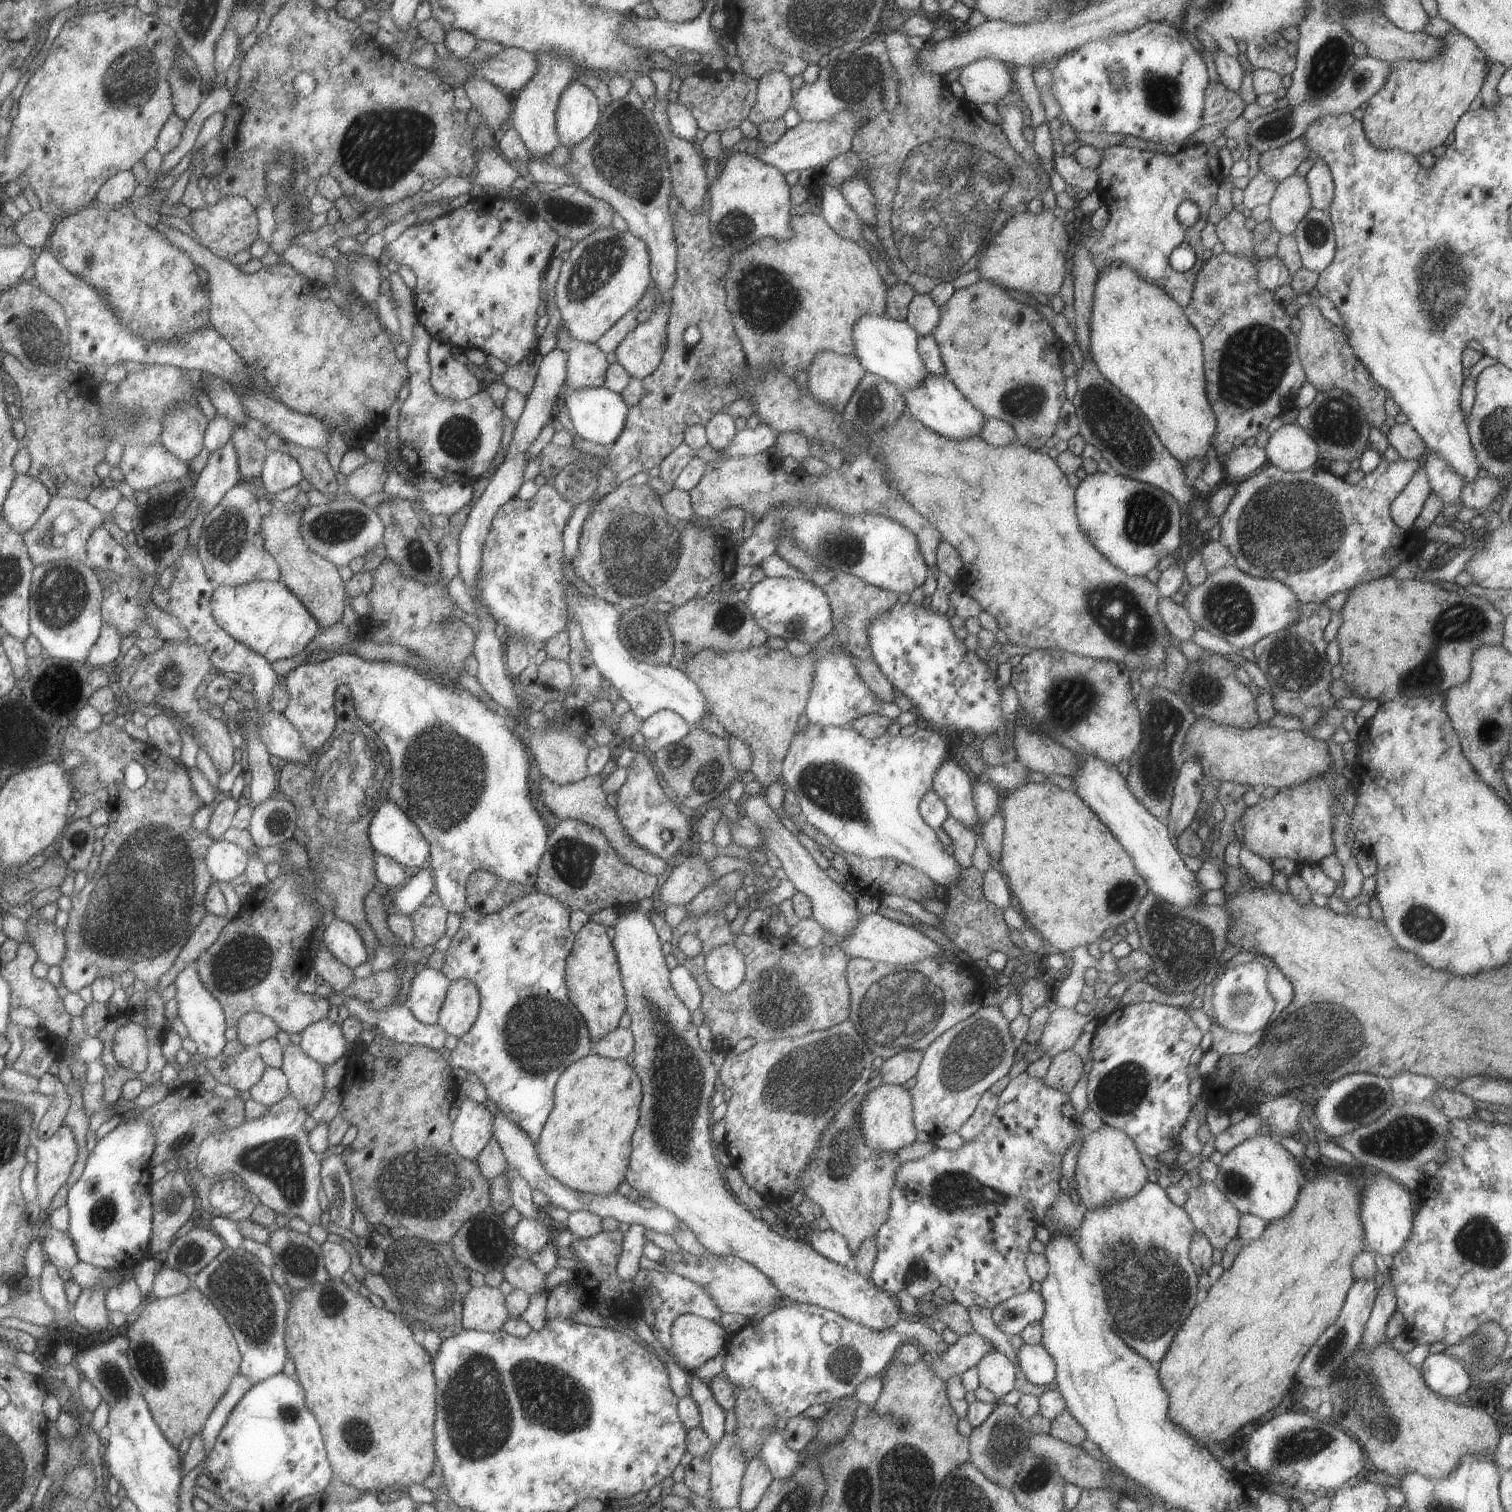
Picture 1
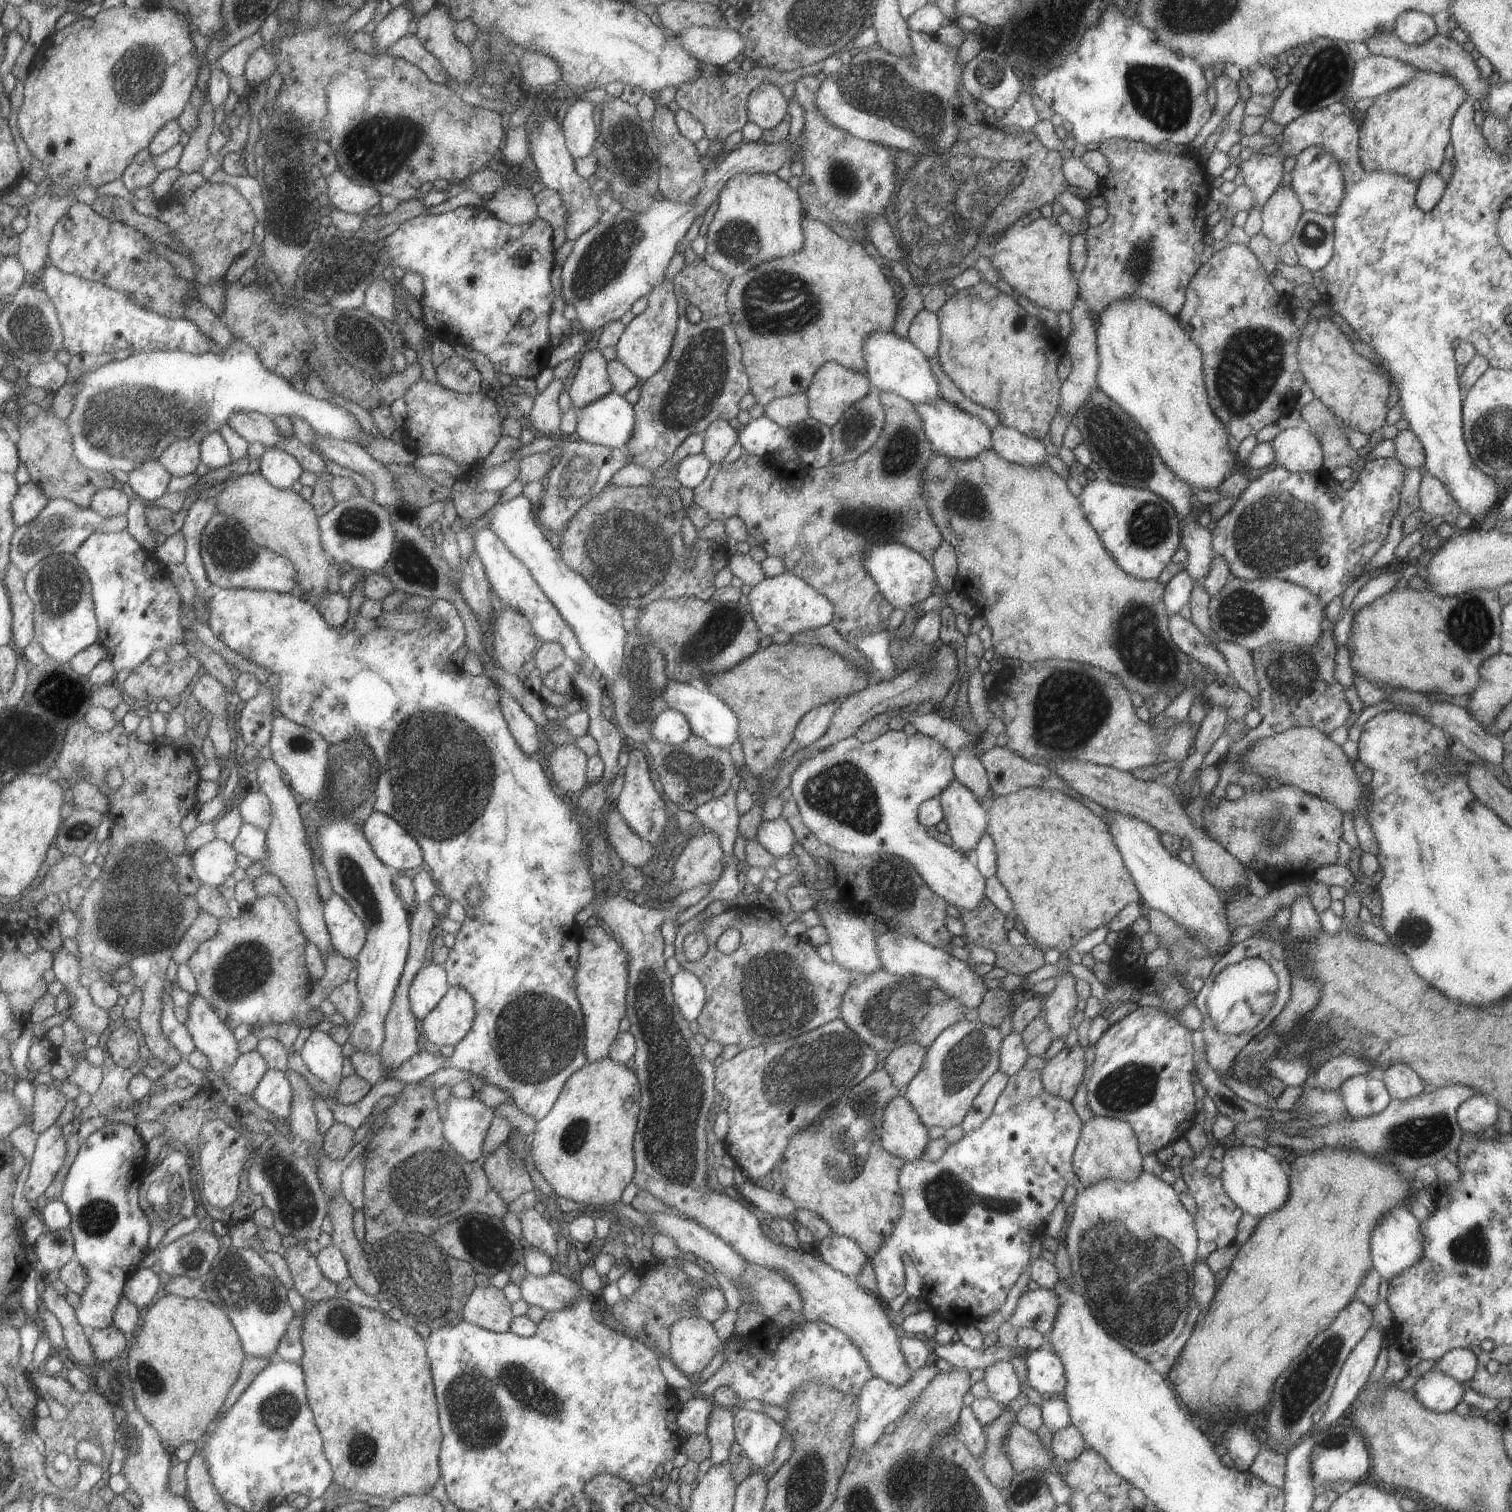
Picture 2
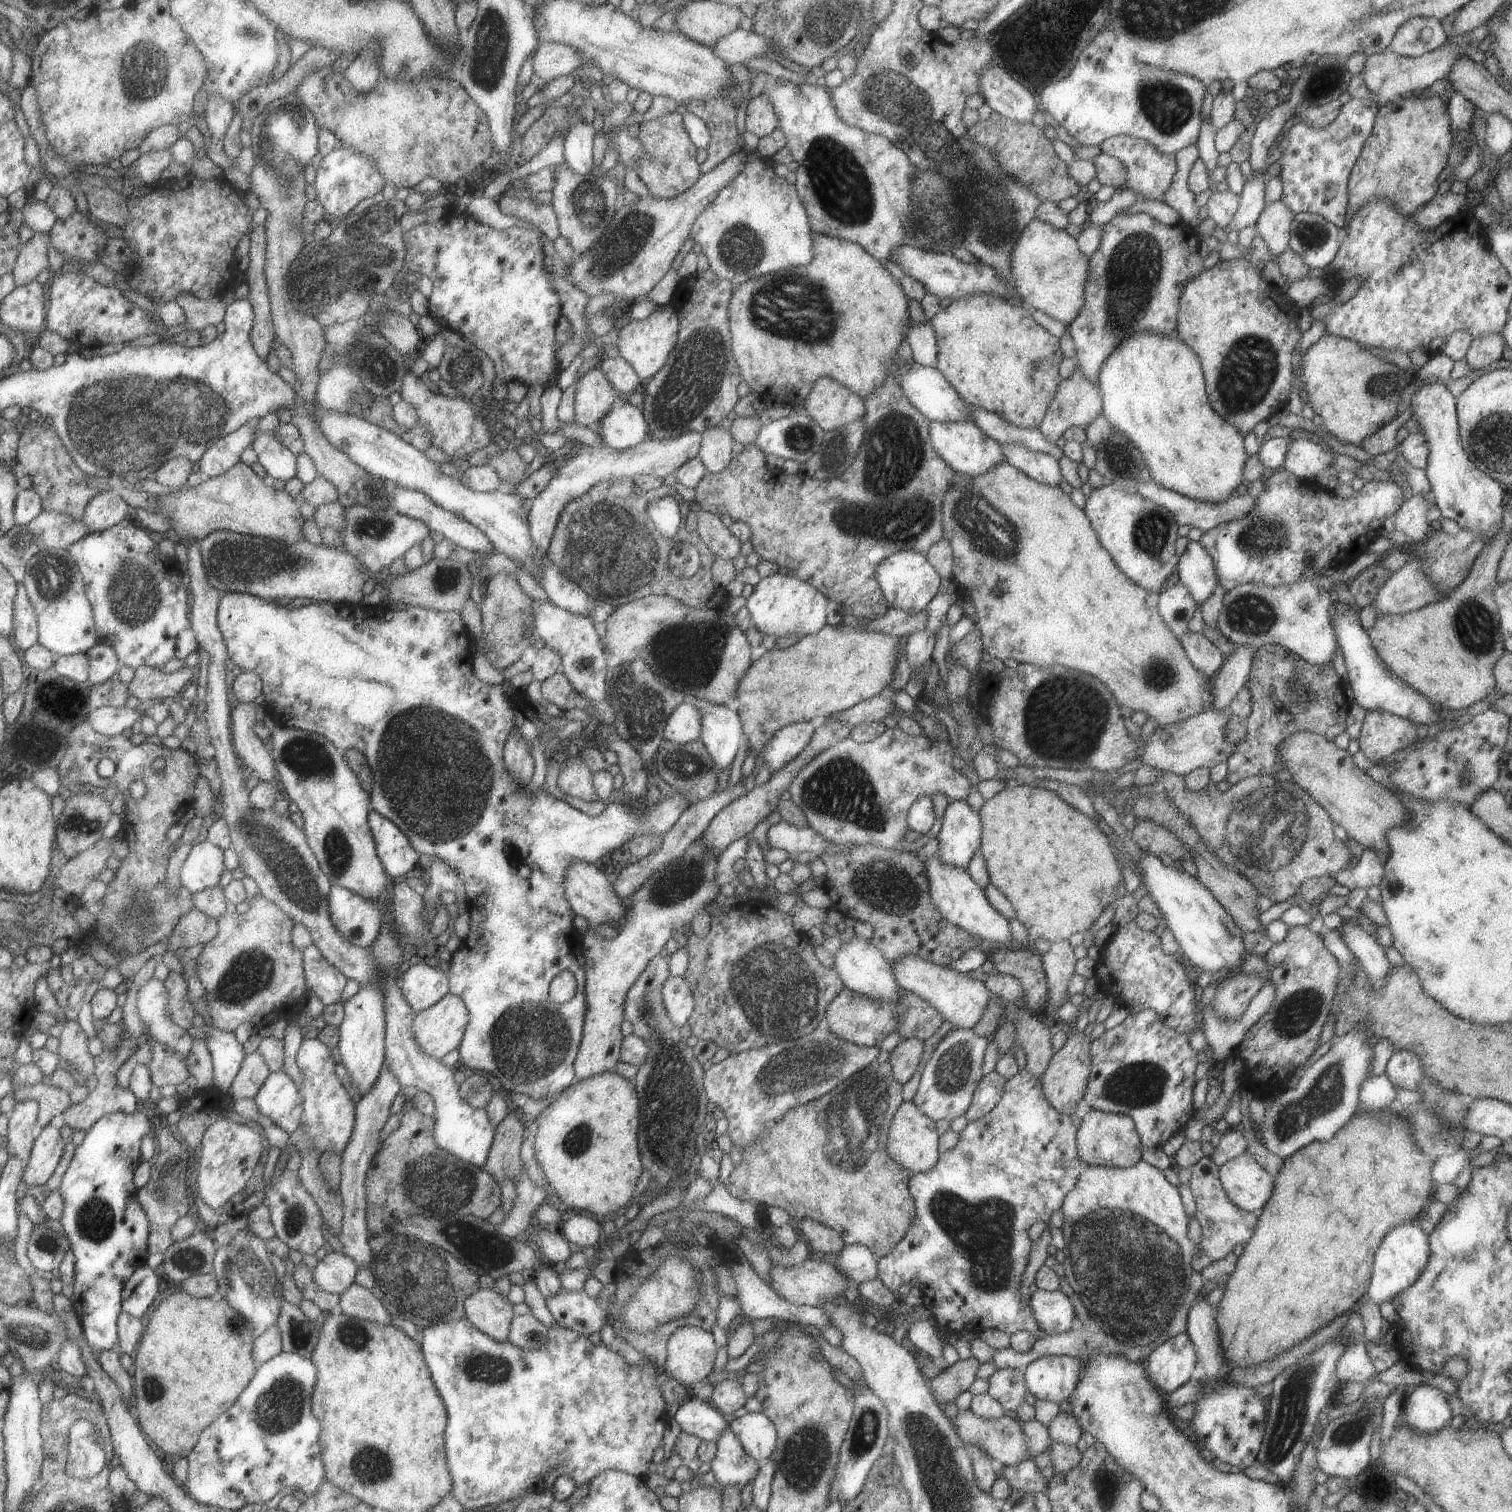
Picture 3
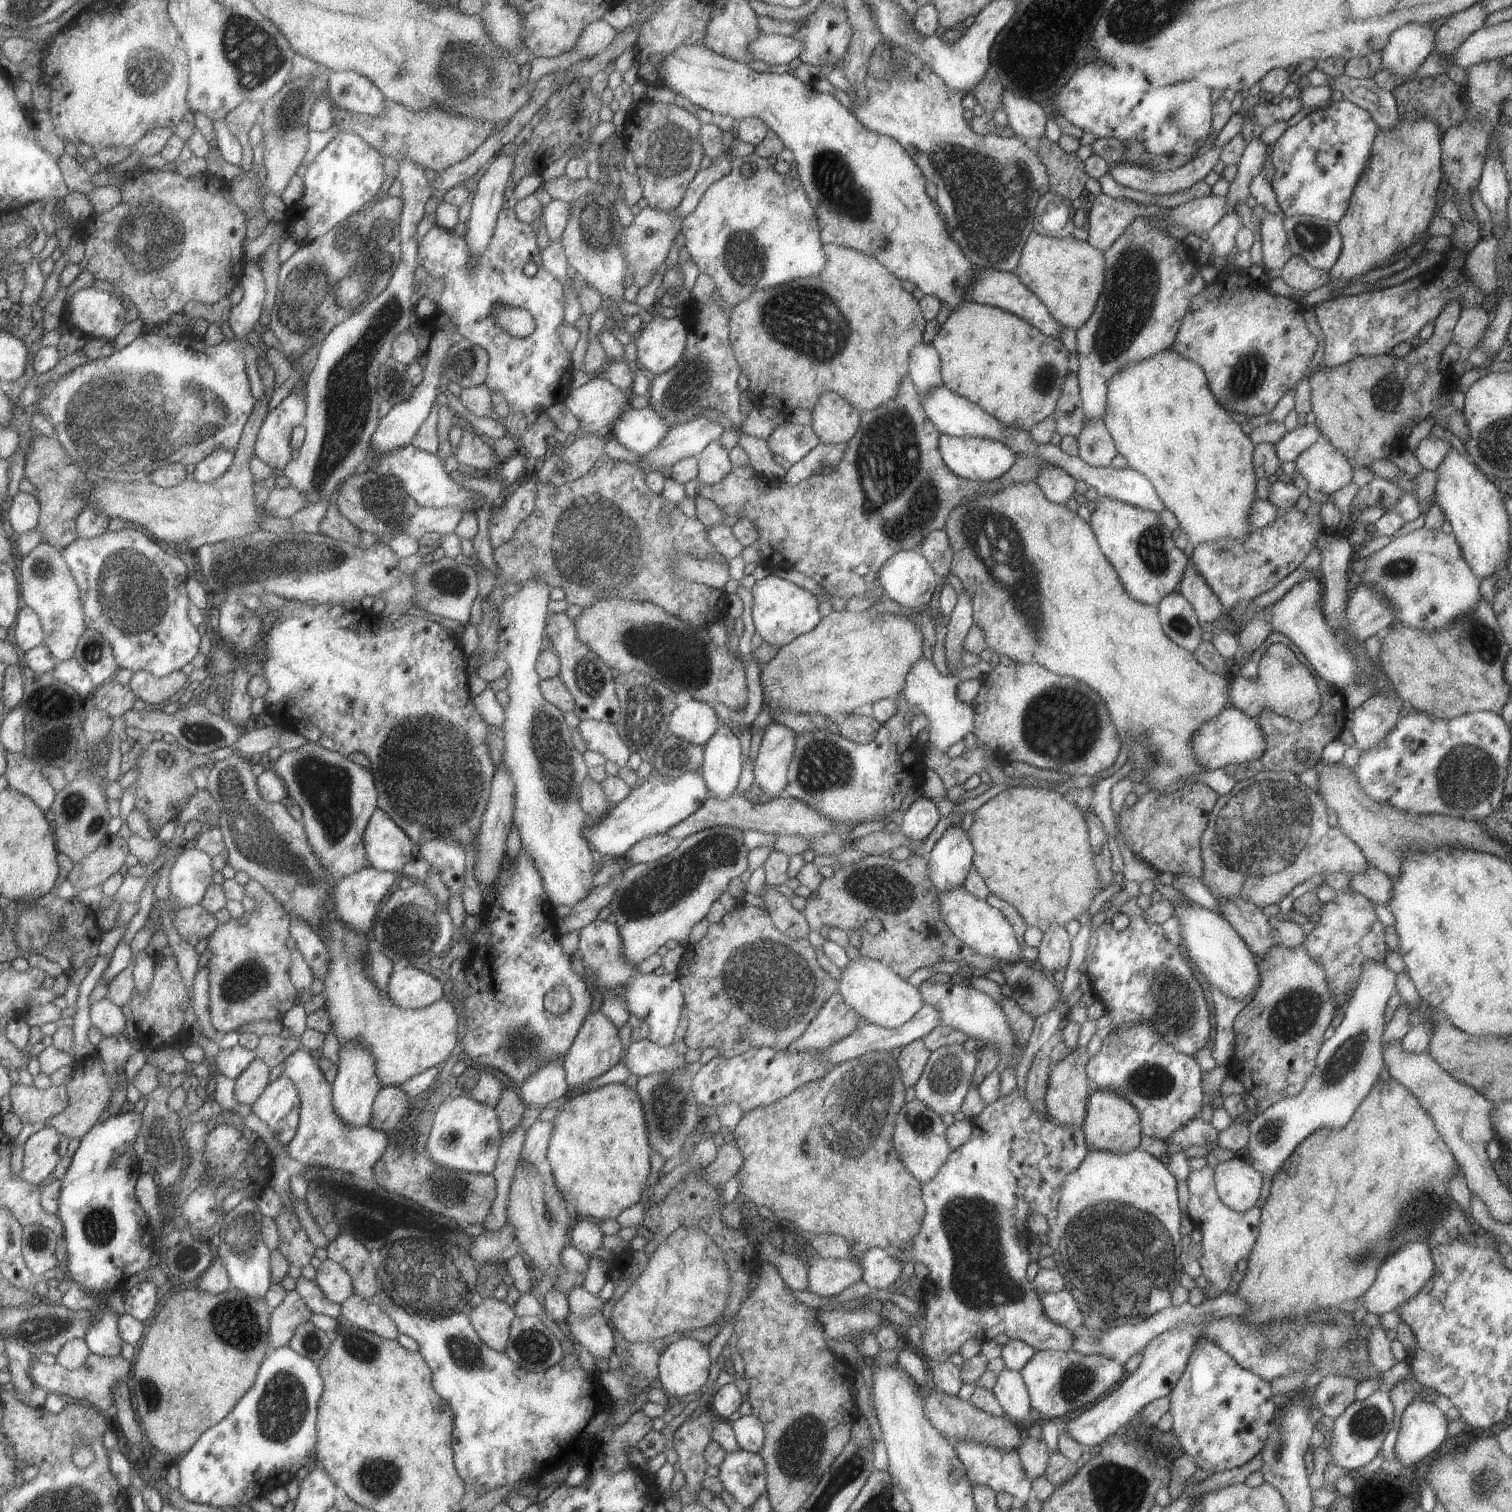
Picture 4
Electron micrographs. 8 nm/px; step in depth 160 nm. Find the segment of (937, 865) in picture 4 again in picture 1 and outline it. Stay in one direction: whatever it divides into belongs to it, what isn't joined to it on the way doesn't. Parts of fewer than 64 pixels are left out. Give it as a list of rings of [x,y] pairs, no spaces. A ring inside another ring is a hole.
[[[947,758],[939,764],[931,789],[943,800],[951,818],[977,832],[980,823],[973,806],[970,773],[957,758]]]

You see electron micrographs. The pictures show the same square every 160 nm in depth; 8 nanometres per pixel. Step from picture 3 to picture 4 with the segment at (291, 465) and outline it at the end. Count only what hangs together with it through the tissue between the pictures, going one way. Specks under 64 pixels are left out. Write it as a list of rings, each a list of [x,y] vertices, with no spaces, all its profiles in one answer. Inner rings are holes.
[[[305,390],[291,392],[265,419],[257,442],[256,454],[263,463],[274,471],[282,472],[291,458],[290,434],[301,425],[306,414]]]

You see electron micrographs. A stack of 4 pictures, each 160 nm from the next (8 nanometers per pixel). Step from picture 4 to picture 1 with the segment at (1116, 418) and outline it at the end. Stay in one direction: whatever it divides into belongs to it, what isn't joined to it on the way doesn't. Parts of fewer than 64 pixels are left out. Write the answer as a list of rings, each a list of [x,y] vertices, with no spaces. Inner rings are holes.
[[[1114,261],[1096,275],[1088,328],[1089,352],[1099,373],[1140,409],[1171,456],[1181,464],[1188,459],[1205,457],[1216,421],[1205,391],[1201,340],[1179,304],[1163,288],[1144,280],[1130,265]]]

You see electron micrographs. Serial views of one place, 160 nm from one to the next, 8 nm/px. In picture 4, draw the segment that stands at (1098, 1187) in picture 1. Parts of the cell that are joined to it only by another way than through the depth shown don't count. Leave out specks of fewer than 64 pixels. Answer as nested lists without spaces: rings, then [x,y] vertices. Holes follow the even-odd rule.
[[[1090,1088],[1082,1127],[1088,1148],[1095,1149],[1097,1152],[1125,1154],[1140,1146],[1141,1123],[1136,1108],[1112,1092]]]

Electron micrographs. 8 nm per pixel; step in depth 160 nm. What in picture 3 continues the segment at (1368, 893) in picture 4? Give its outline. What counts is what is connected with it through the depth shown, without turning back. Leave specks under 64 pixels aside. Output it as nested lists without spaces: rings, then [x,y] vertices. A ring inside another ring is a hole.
[[[1366,848],[1353,868],[1339,869],[1331,878],[1335,884],[1346,886],[1350,891],[1353,888],[1367,889],[1370,886],[1378,886],[1383,873],[1384,868],[1379,865],[1375,853]]]

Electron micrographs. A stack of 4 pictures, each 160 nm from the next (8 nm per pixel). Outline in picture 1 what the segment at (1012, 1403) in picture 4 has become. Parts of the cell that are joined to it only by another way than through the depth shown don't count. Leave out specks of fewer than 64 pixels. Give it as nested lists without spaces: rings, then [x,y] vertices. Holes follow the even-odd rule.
[[[995,1350],[984,1355],[975,1370],[978,1375],[978,1385],[993,1393],[995,1398],[1003,1397],[1011,1391],[1017,1377],[1015,1363],[1005,1354]]]

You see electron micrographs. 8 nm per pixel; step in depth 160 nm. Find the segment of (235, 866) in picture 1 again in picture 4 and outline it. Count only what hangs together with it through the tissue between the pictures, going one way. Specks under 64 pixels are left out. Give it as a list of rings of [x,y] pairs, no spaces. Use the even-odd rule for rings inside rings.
[[[194,846],[183,849],[171,867],[169,890],[183,906],[199,904],[213,882],[213,855]]]

